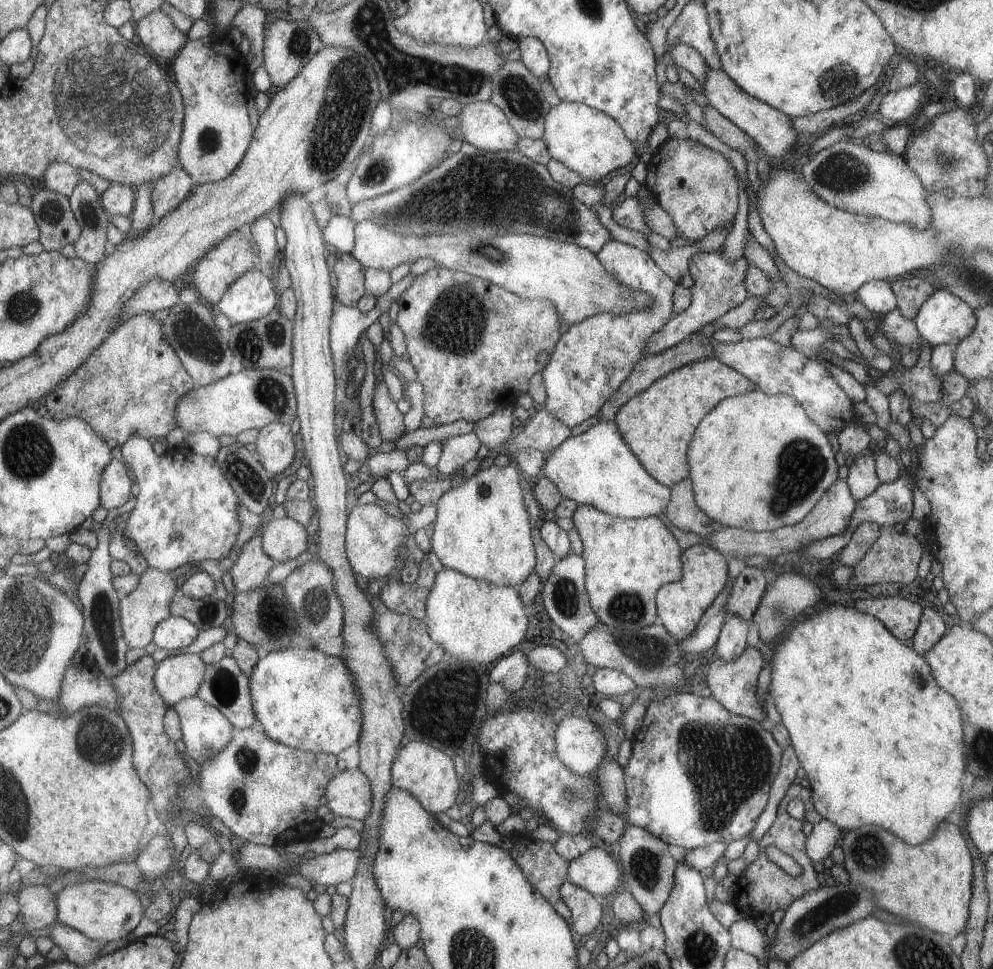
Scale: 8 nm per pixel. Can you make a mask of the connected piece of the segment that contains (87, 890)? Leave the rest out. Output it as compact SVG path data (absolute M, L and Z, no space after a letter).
M87 880L83 884L71 884L56 890L59 914L56 922L65 923L86 934L91 940L110 942L128 936L143 917L143 907L134 890L118 884Z

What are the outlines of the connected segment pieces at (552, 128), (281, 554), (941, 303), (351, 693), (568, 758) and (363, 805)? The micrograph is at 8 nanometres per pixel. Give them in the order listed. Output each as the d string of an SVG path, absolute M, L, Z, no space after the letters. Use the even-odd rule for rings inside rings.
M560 101L545 114L543 138L551 159L561 162L587 182L604 182L615 168L631 160L631 142L614 118L603 111L576 103Z
M287 516L264 521L259 535L263 552L275 563L297 558L309 548L305 527Z
M935 288L933 294L919 306L917 314L912 320L916 326L919 337L932 347L949 344L949 346L957 346L963 338L967 338L973 332L977 324L977 316L974 309L967 306L963 299L957 298L950 291Z
M290 646L258 660L248 680L257 725L275 742L303 752L336 755L362 734L359 688L340 657Z
M563 717L558 722L558 730L555 733L555 747L559 759L570 768L574 774L592 774L601 764L603 750L608 750L609 739L606 739L601 728L589 720L581 717Z
M358 767L345 769L327 785L326 807L334 816L363 820L372 809L370 780Z

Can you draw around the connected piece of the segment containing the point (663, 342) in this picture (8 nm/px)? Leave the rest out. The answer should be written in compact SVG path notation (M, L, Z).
M717 249L716 251L699 251L689 257L687 272L692 280L690 303L685 310L673 314L670 320L647 341L647 355L663 352L692 332L697 332L708 322L714 322L728 310L747 301L749 295L743 284L743 276L748 267L746 258L741 257L735 262L729 262L727 258L723 260L719 254L721 252Z

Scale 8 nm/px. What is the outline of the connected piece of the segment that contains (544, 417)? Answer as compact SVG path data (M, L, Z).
M543 407L540 410L533 408L530 418L527 426L519 427L511 436L513 446L518 450L535 448L546 455L571 434L570 428Z

